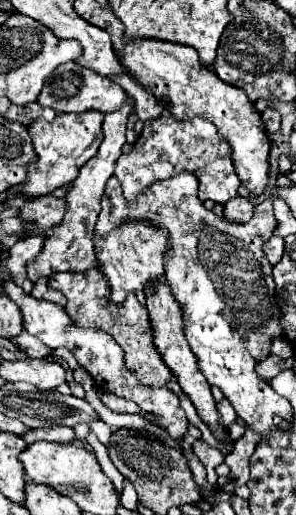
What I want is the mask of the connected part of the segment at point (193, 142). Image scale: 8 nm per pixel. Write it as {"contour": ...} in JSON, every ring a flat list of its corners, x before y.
{"contour":[[164,109,160,117,144,123,134,149,118,159,114,175,122,183,124,197,134,201,152,181,168,179,180,171,190,171,198,177,200,201,212,199,214,203,224,205,228,199,236,197,240,187,232,163,232,149,228,147,228,141,220,137,216,127,206,119,176,119,168,109]]}

